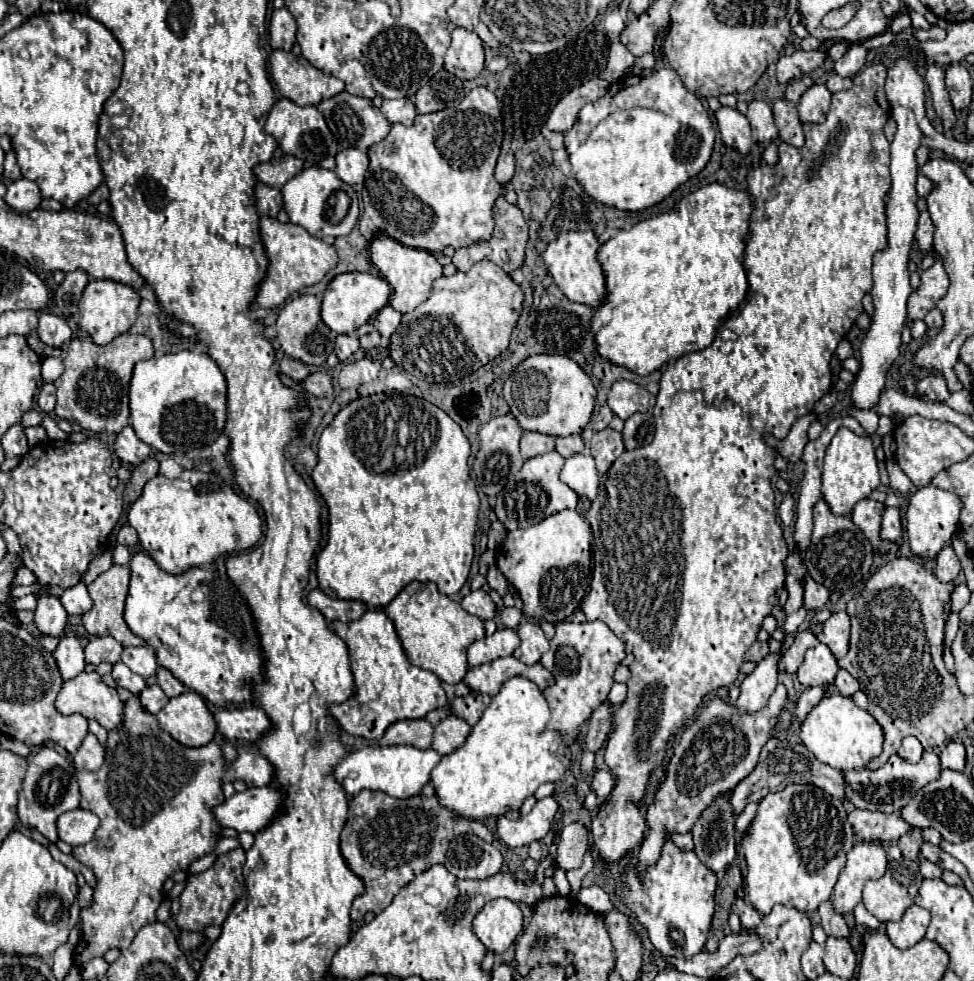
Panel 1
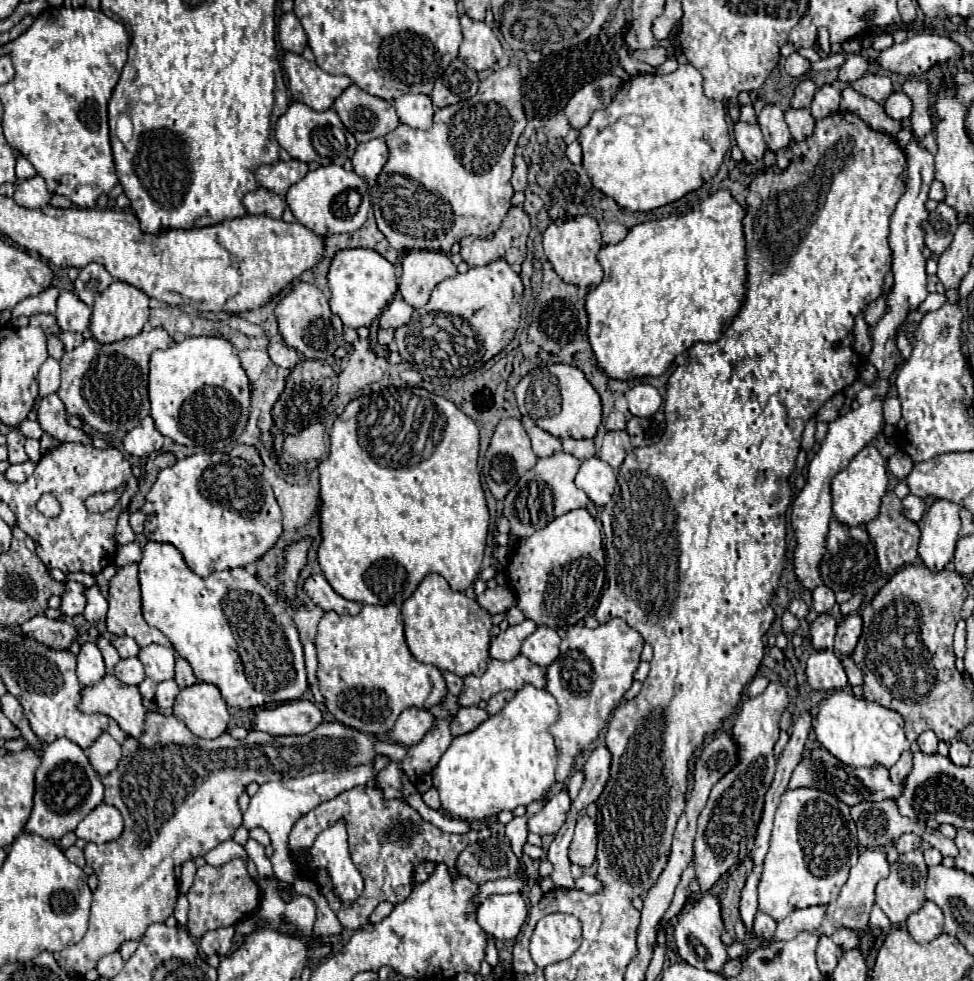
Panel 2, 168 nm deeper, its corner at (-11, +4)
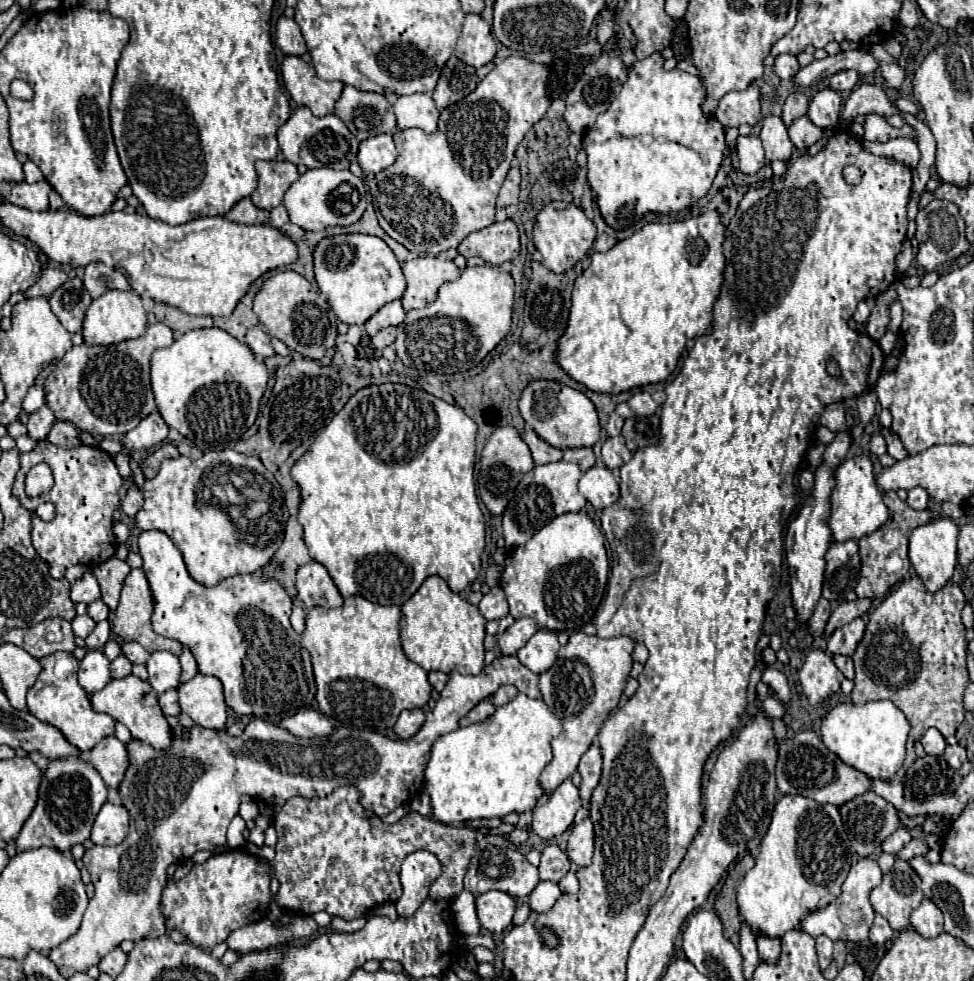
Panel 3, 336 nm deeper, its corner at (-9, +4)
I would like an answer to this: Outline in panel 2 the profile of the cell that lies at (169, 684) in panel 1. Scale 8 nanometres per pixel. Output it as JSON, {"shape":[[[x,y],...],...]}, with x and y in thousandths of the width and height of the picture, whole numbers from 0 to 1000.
{"shape":[[[182,670],[182,676],[180,676],[180,694],[182,694],[182,698],[184,698],[186,702],[196,700],[196,698],[202,694],[200,688],[198,688],[196,678],[194,678],[188,670]]]}

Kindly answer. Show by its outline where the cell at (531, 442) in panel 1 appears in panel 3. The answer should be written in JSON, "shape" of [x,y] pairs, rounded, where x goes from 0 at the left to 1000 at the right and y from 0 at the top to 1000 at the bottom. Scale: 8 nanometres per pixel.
{"shape":[[[543,433],[537,439],[537,450],[543,454],[545,462],[547,462],[547,470],[549,474],[557,474],[557,472],[568,472],[568,470],[576,470],[578,468],[578,460],[564,454],[562,450],[557,450]]]}

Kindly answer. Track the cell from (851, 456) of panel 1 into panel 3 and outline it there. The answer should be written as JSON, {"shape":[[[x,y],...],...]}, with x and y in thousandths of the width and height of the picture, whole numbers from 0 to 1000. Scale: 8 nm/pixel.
{"shape":[[[878,464],[863,472],[863,476],[859,476],[857,480],[857,498],[853,503],[851,537],[855,543],[855,551],[863,554],[868,549],[884,549],[886,545],[892,545],[909,535],[911,525],[913,523],[907,515],[907,501],[900,496],[894,468],[888,464]]]}

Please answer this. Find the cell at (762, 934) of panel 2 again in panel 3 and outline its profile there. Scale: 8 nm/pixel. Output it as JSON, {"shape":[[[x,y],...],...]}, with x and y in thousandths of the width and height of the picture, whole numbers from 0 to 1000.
{"shape":[[[777,953],[777,963],[779,963],[779,976],[787,982],[796,982],[798,973],[802,971],[802,959],[800,955],[787,955],[787,953]]]}

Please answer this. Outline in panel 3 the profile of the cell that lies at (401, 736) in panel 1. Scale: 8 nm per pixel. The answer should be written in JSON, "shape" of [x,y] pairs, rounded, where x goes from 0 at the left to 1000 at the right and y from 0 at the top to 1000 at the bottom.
{"shape":[[[432,723],[414,725],[410,729],[410,735],[406,737],[406,747],[410,753],[422,753],[432,743],[434,737],[436,737],[436,727]]]}

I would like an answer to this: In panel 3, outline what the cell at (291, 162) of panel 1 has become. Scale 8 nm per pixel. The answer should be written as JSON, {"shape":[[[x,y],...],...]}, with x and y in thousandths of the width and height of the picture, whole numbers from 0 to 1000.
{"shape":[[[264,164],[264,193],[258,199],[258,205],[268,213],[280,213],[291,205],[293,195],[307,180],[305,168],[297,164]]]}

